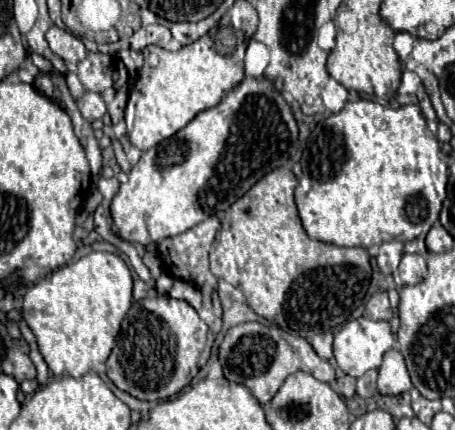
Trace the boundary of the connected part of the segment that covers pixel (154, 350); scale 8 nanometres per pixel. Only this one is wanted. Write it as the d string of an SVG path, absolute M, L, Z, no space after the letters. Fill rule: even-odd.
M152 297L134 301L128 315L122 321L122 331L118 335L116 347L106 361L108 379L122 391L130 393L140 401L160 401L180 393L199 370L207 363L212 344L208 340L209 327L198 317L196 309L186 301L178 301L172 297Z

